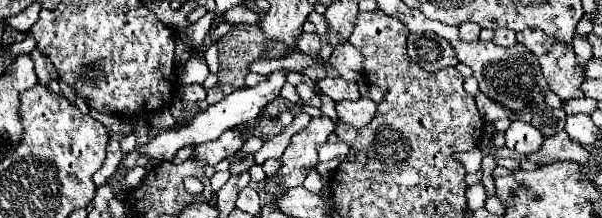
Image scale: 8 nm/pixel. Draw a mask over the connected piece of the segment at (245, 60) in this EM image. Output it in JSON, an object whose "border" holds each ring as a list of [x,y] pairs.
{"border":[[[240,23],[228,35],[220,37],[220,69],[218,69],[218,83],[208,89],[208,103],[218,103],[222,97],[230,95],[232,91],[244,87],[244,77],[248,73],[250,63],[264,59],[266,35],[256,25]]]}

